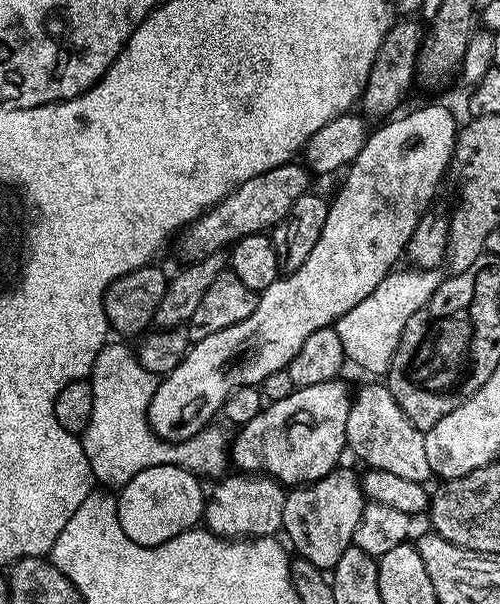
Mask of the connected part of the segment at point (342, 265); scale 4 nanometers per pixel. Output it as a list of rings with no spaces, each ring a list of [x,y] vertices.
[[[423,106],[420,110],[411,110],[408,114],[402,114],[400,113],[390,120],[384,121],[380,125],[384,125],[380,130],[372,129],[367,135],[367,142],[361,148],[360,154],[346,167],[343,175],[347,175],[343,178],[343,187],[336,192],[335,199],[333,197],[330,199],[327,215],[325,216],[325,228],[321,228],[321,236],[317,236],[317,244],[313,247],[313,252],[309,252],[309,257],[305,259],[305,264],[301,264],[301,268],[297,268],[297,272],[280,276],[273,284],[269,284],[269,288],[265,288],[259,294],[259,303],[252,314],[194,343],[188,349],[187,355],[179,361],[177,368],[173,368],[170,374],[166,375],[158,383],[155,395],[149,404],[147,418],[153,433],[159,438],[169,442],[184,442],[187,438],[193,437],[193,435],[212,421],[210,418],[214,414],[218,415],[222,411],[223,402],[226,401],[232,392],[243,386],[258,387],[266,378],[273,376],[273,372],[287,369],[287,365],[293,360],[293,356],[297,356],[297,352],[301,352],[301,344],[305,344],[305,340],[309,340],[309,336],[313,336],[313,332],[317,332],[326,326],[334,327],[339,318],[345,316],[345,312],[349,312],[349,308],[357,308],[357,304],[361,304],[361,300],[365,300],[365,296],[369,296],[369,292],[373,292],[373,288],[377,288],[377,284],[381,284],[381,280],[385,280],[388,274],[392,273],[400,265],[413,232],[419,227],[419,222],[428,213],[427,205],[434,200],[435,189],[438,188],[439,181],[443,178],[443,173],[445,175],[448,173],[451,156],[455,152],[455,136],[457,133],[454,116],[443,106]]]

